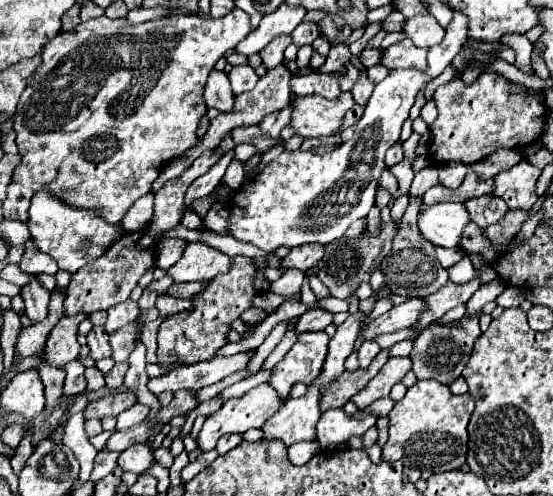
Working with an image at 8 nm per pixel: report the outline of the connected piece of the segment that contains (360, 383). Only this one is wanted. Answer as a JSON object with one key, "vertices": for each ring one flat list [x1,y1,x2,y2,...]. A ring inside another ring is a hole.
{"vertices":[[382,349,364,371,362,369,356,369,354,373,344,371,336,381,322,387,320,409,328,411,332,407,344,407,356,393,360,393,364,389,364,385,382,369,382,365,386,361,388,361,388,349]]}

